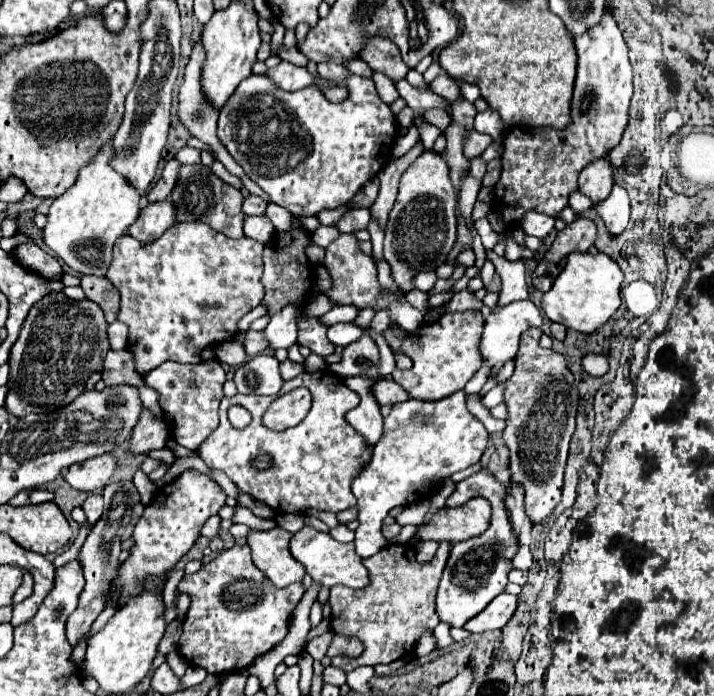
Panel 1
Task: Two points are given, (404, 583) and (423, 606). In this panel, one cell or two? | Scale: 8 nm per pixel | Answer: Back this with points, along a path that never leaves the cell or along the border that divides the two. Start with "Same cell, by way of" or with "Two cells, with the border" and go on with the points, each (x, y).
Same cell, by way of (426, 605)

